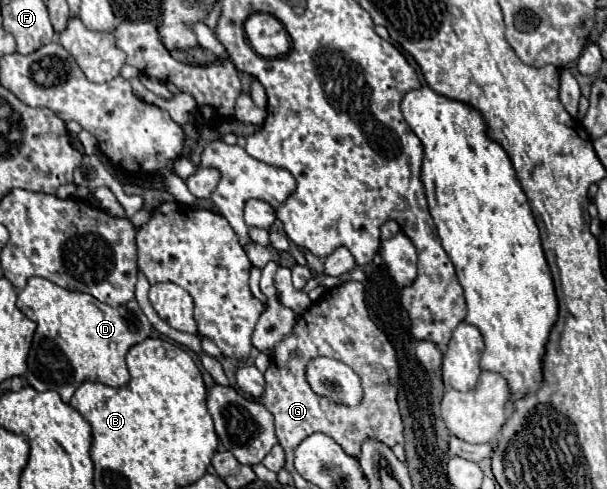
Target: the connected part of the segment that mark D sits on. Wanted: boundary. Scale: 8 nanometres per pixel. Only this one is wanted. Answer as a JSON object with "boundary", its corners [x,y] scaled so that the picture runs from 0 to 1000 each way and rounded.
{"boundary":[[[51,566],[44,575],[44,587],[38,595],[31,595],[28,628],[48,652],[54,652],[61,661],[54,706],[51,706],[51,718],[44,730],[44,746],[48,746],[44,779],[61,800],[91,796],[107,824],[114,824],[124,796],[140,779],[163,779],[163,783],[180,787],[180,791],[203,791],[213,779],[213,759],[206,746],[206,726],[209,726],[213,710],[239,697],[249,681],[249,661],[236,644],[226,616],[216,616],[216,620],[199,624],[199,628],[183,628],[176,620],[160,616],[147,599],[110,595],[110,591],[77,575],[71,566]]]}

